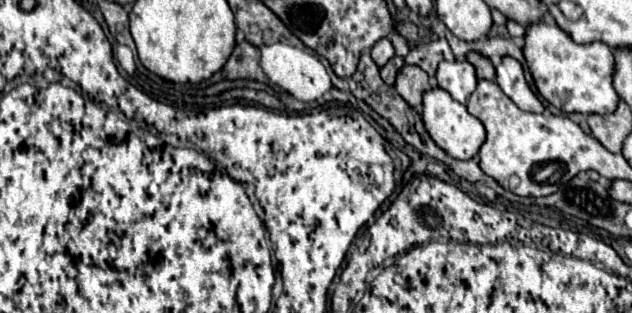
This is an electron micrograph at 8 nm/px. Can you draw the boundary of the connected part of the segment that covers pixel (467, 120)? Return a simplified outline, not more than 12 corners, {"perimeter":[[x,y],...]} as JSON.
{"perimeter":[[446,90],[424,94],[422,120],[456,160],[478,156],[486,130]]}

